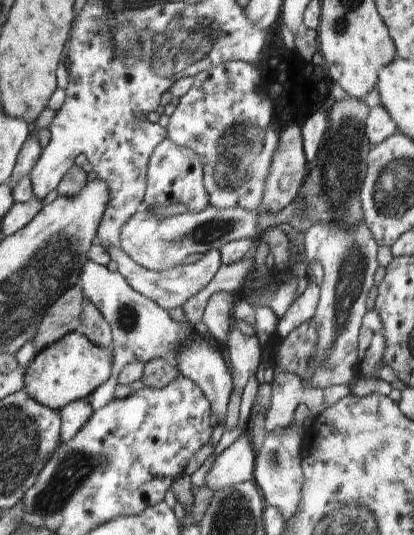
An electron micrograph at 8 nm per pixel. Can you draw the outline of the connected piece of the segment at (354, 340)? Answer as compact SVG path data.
M365 222L345 228L340 224L325 226L313 223L304 231L305 256L308 262L319 261L325 276L319 294L319 304L312 322L317 330L317 346L313 348L313 358L321 360L321 366L310 378L303 379L303 386L310 388L327 388L333 385L351 384L358 372L358 336L362 320L367 314L366 300L375 283L379 260L379 244L373 238Z

